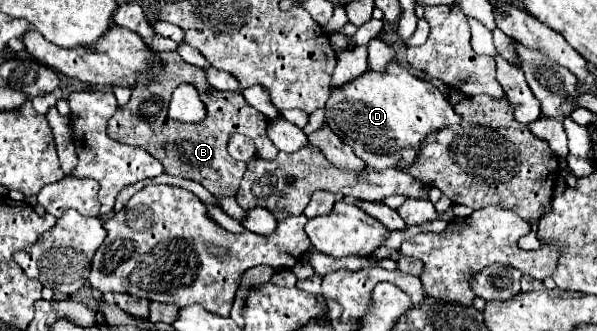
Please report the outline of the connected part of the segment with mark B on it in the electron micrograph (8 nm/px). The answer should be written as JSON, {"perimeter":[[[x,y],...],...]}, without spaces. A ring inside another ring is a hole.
{"perimeter":[[[177,51],[159,53],[159,55],[161,61],[165,63],[165,75],[161,75],[157,83],[151,83],[147,87],[133,87],[129,105],[117,109],[117,113],[107,125],[107,133],[119,143],[129,143],[155,155],[155,159],[163,165],[167,175],[197,181],[215,197],[235,197],[243,173],[247,171],[247,163],[229,157],[227,139],[231,133],[245,133],[255,141],[257,147],[255,157],[265,161],[275,159],[279,151],[273,145],[273,141],[269,141],[265,115],[259,113],[255,107],[251,107],[241,93],[213,89],[207,81],[205,71],[185,63]],[[181,83],[191,83],[199,89],[201,101],[207,107],[205,121],[189,125],[189,123],[179,123],[167,115],[171,93]]]}

